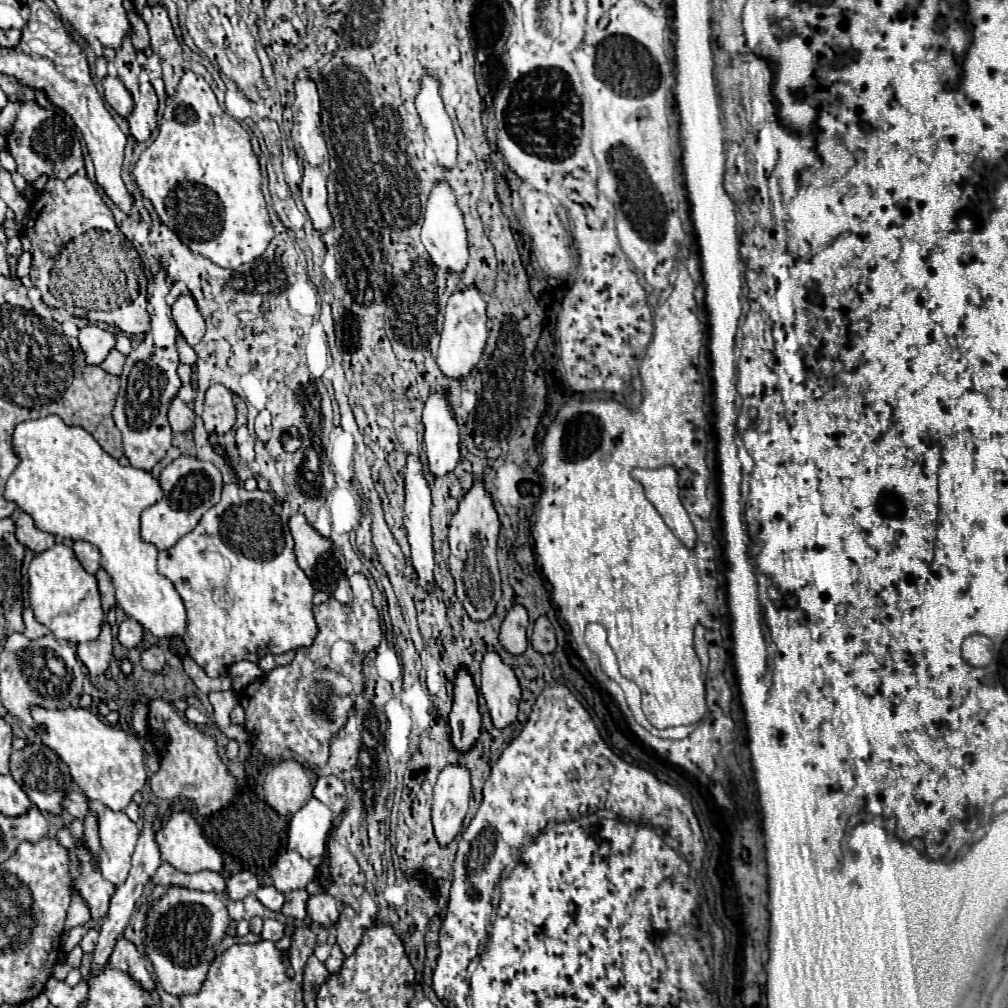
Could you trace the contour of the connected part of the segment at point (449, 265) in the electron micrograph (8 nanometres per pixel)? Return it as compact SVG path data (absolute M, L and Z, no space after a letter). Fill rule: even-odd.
M440 181L428 199L426 213L424 213L424 223L422 223L422 243L432 257L436 267L446 269L448 273L462 275L468 263L468 243L466 243L466 227L460 209L456 207L454 193L446 181Z

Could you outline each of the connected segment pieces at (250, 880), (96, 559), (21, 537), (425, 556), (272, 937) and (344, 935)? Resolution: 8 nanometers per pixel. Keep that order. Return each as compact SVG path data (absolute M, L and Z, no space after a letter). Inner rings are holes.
M250 871L236 873L236 875L232 875L232 877L226 881L226 893L228 893L228 899L244 899L246 895L254 893L258 887L260 887L258 877L252 875Z
M74 541L74 543L72 543L72 549L74 549L78 561L82 563L82 567L84 567L90 575L94 575L94 573L100 569L100 551L98 551L94 545L90 545L90 543L86 543L86 541Z
M20 513L16 519L16 539L20 545L24 545L26 549L30 549L34 553L42 553L56 543L56 537L36 529L32 517L26 513Z
M408 455L406 461L406 471L404 471L404 479L406 479L406 505L404 505L404 527L408 531L408 543L410 543L410 551L412 551L412 565L414 571L418 575L420 585L434 589L434 549L432 549L432 525L430 525L430 489L426 479L420 473L420 459L418 455Z
M266 919L264 921L264 929L262 929L262 939L268 939L268 941L278 941L280 937L284 935L284 925L276 919Z
M344 907L340 911L340 919L336 925L336 939L338 939L338 945L346 957L350 957L356 951L356 947L360 945L362 933L364 933L362 927L352 925L354 917L356 917L356 913L350 907Z

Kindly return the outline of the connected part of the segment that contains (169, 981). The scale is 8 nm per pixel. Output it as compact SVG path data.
M170 887L170 891L152 905L146 923L146 953L152 961L154 977L166 993L180 997L200 989L228 923L226 905L214 893Z

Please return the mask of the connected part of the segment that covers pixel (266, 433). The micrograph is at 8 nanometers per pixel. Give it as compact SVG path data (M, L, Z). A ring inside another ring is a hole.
M266 409L258 413L258 417L256 417L256 421L254 421L254 429L256 429L258 439L260 439L262 443L266 443L268 437L270 437L270 429L272 429L272 425L270 425L270 413L268 413Z

